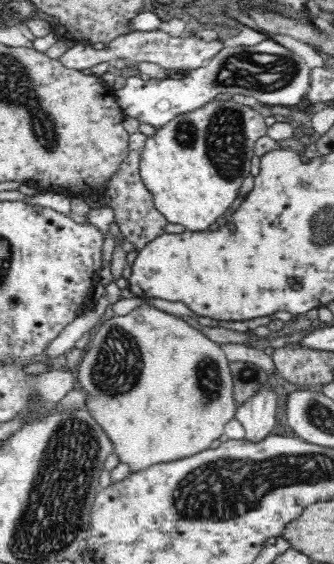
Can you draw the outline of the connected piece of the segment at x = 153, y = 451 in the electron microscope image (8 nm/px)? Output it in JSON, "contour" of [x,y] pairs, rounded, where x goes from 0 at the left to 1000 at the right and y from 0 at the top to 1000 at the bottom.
{"contour":[[[440,537],[413,541],[389,557],[377,560],[338,560],[308,571],[299,571],[281,583],[287,592],[275,592],[263,615],[251,621],[251,638],[240,642],[231,658],[231,684],[249,688],[254,695],[275,695],[287,702],[281,723],[266,723],[281,734],[281,745],[323,770],[323,775],[341,782],[341,803],[350,805],[359,819],[380,823],[389,837],[428,833],[461,826],[461,823],[512,819],[515,816],[551,814],[563,809],[593,805],[611,798],[632,796],[632,785],[674,770],[674,757],[704,745],[710,718],[698,706],[701,677],[686,654],[686,640],[671,629],[671,621],[659,612],[611,596],[593,582],[569,578],[557,567],[545,567],[530,559],[497,555]]]}

